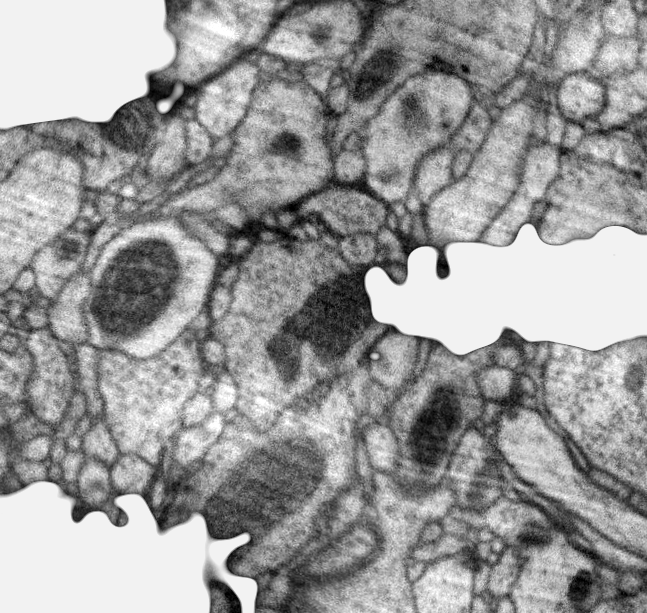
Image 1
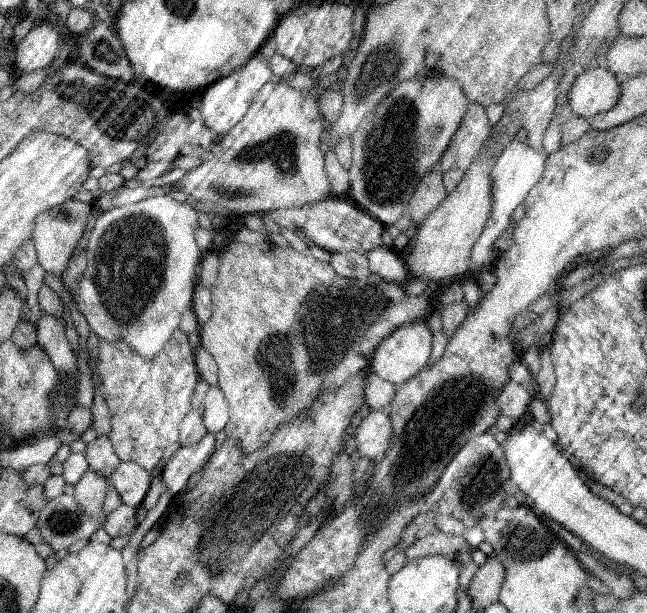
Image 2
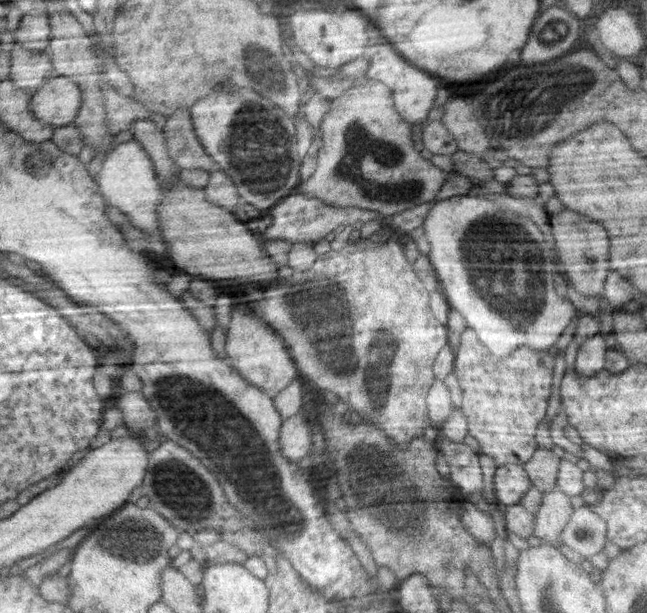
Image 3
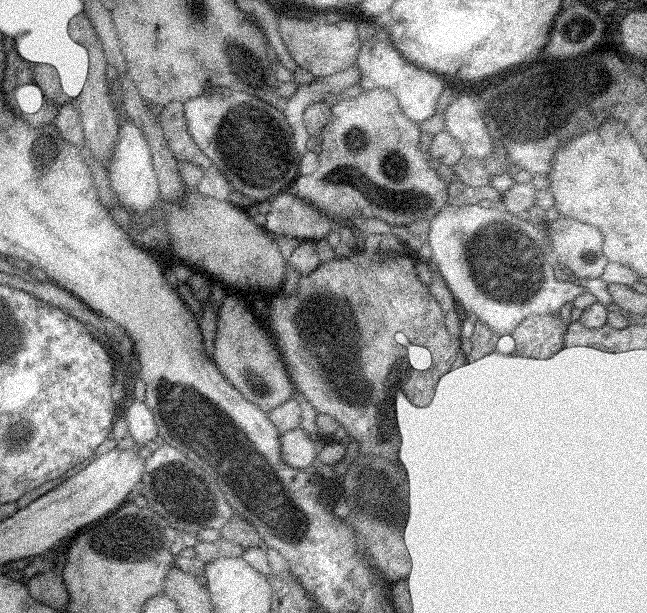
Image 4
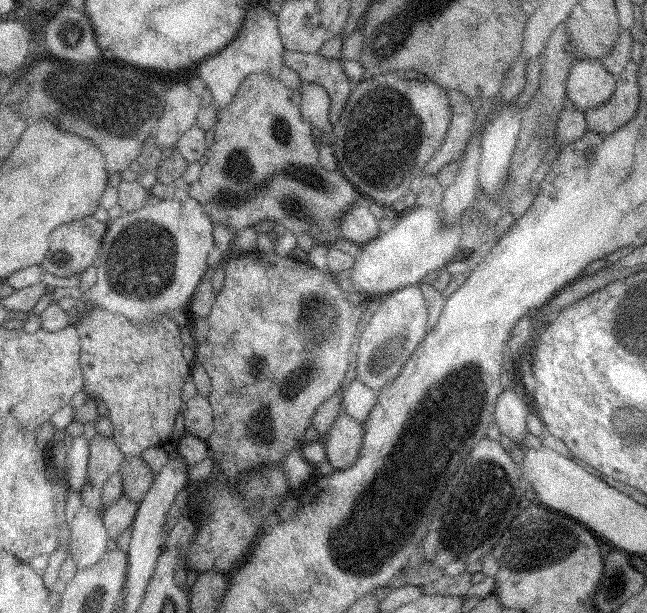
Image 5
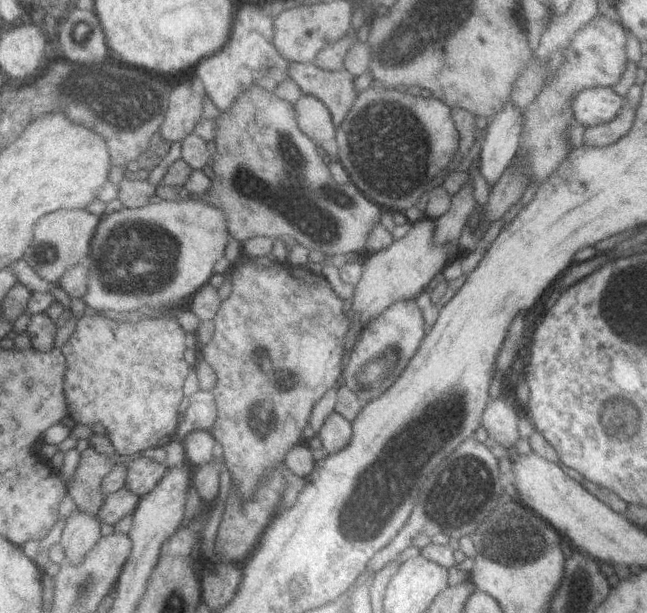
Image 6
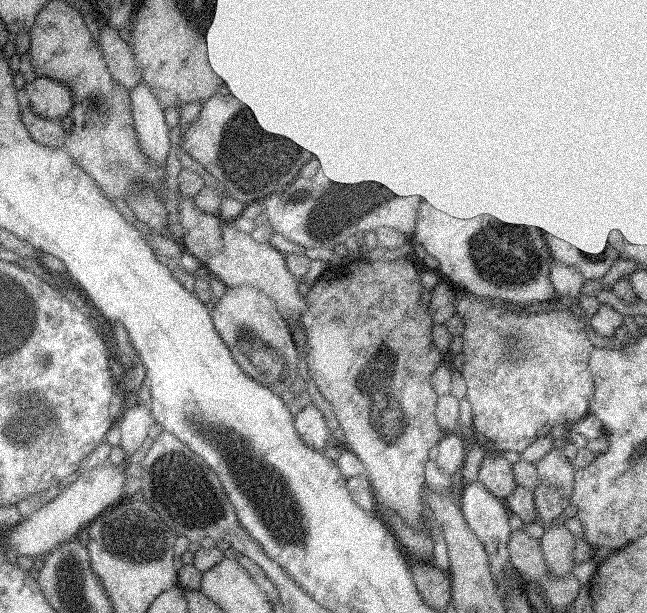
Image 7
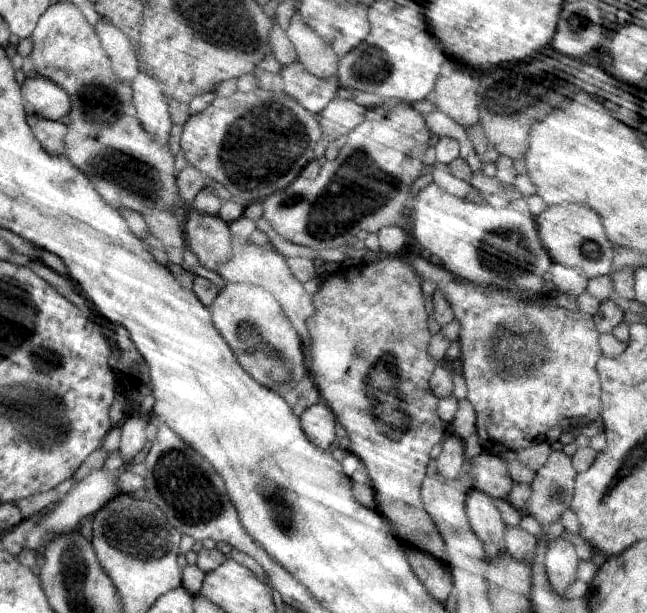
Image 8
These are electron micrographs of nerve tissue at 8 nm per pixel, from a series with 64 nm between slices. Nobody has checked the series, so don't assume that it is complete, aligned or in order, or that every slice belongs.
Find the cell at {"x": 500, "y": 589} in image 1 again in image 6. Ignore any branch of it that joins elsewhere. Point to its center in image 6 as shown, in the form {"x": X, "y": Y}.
{"x": 444, "y": 612}

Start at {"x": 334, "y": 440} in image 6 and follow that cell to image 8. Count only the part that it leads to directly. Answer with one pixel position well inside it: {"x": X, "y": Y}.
{"x": 319, "y": 421}

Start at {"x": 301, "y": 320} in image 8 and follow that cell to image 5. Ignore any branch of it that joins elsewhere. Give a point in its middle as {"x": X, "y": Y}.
{"x": 397, "y": 259}

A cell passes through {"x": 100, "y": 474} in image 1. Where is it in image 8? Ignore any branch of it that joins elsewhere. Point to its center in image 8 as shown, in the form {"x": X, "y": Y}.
{"x": 562, "y": 563}

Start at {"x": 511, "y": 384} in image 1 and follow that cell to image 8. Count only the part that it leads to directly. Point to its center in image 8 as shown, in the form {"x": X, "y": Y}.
{"x": 134, "y": 432}

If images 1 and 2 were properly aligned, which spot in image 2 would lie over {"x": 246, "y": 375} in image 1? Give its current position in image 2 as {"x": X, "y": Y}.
{"x": 238, "y": 388}

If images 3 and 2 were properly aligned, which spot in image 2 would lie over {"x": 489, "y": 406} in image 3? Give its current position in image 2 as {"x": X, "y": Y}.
{"x": 158, "y": 405}

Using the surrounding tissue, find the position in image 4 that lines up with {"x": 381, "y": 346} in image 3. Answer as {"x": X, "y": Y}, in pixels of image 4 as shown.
{"x": 395, "y": 371}

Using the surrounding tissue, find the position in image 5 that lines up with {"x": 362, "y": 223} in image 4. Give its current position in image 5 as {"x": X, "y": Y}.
{"x": 273, "y": 223}

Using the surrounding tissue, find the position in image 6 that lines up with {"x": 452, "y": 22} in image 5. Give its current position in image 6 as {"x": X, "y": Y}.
{"x": 461, "y": 42}

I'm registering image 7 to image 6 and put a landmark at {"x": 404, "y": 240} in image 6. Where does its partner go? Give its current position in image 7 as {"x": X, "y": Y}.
{"x": 241, "y": 232}

